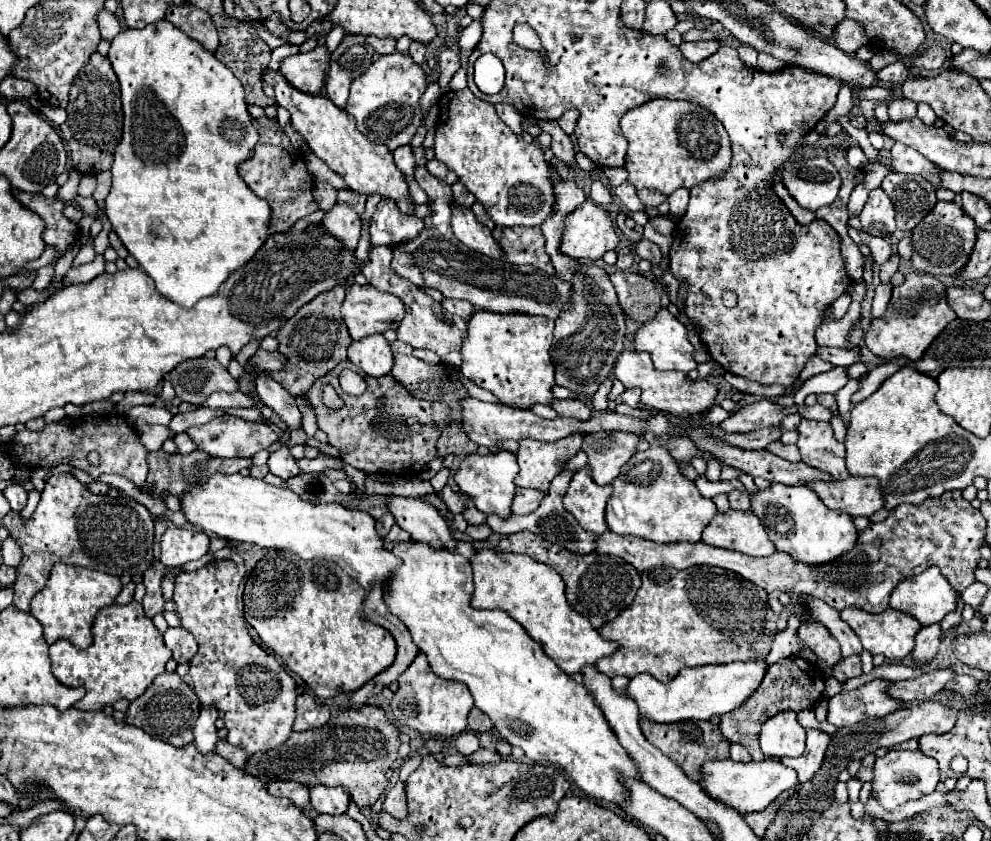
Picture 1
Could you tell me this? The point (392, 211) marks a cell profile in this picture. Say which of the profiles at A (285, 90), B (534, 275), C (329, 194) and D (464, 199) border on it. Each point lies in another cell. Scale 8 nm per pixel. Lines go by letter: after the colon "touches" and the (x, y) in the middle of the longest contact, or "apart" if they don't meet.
A: touches (397, 205)
B: touches (412, 237)
C: apart
D: apart

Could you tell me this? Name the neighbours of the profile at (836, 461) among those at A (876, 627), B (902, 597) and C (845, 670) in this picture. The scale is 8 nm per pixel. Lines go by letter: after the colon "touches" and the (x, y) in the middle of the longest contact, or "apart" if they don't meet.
A: apart
B: apart
C: apart

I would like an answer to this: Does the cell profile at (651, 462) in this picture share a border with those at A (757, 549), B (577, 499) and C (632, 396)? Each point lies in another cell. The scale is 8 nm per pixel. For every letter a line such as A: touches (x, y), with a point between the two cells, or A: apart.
A: touches (707, 525)
B: touches (606, 505)
C: apart

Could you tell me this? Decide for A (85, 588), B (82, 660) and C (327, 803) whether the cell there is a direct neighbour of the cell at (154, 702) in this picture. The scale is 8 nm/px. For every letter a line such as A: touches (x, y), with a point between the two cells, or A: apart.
A: apart
B: touches (148, 687)
C: apart

